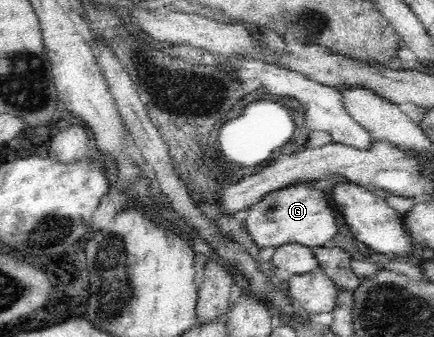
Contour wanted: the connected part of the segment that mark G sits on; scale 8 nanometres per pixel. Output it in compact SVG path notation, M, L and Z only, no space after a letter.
M317 179L291 181L289 184L281 185L279 188L266 192L261 200L252 204L245 216L245 224L255 241L263 247L278 247L288 242L299 242L312 247L330 245L339 232L337 216L341 215L337 210L337 205L333 204L333 195L331 194L325 188L317 188Z

